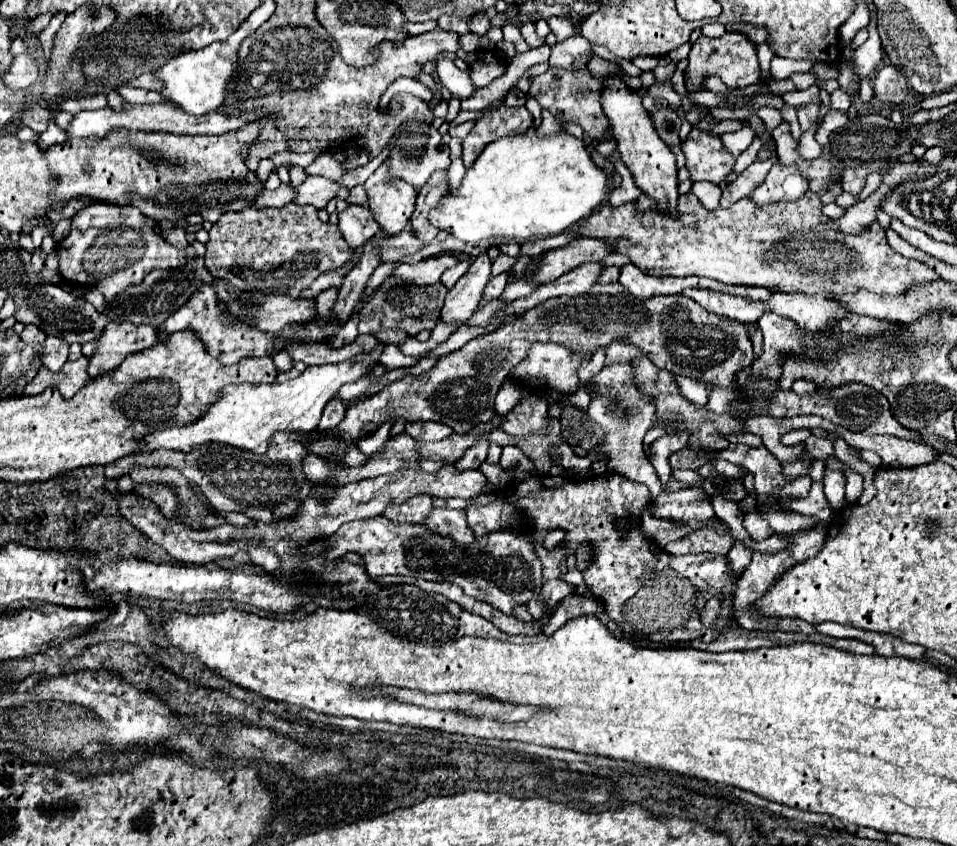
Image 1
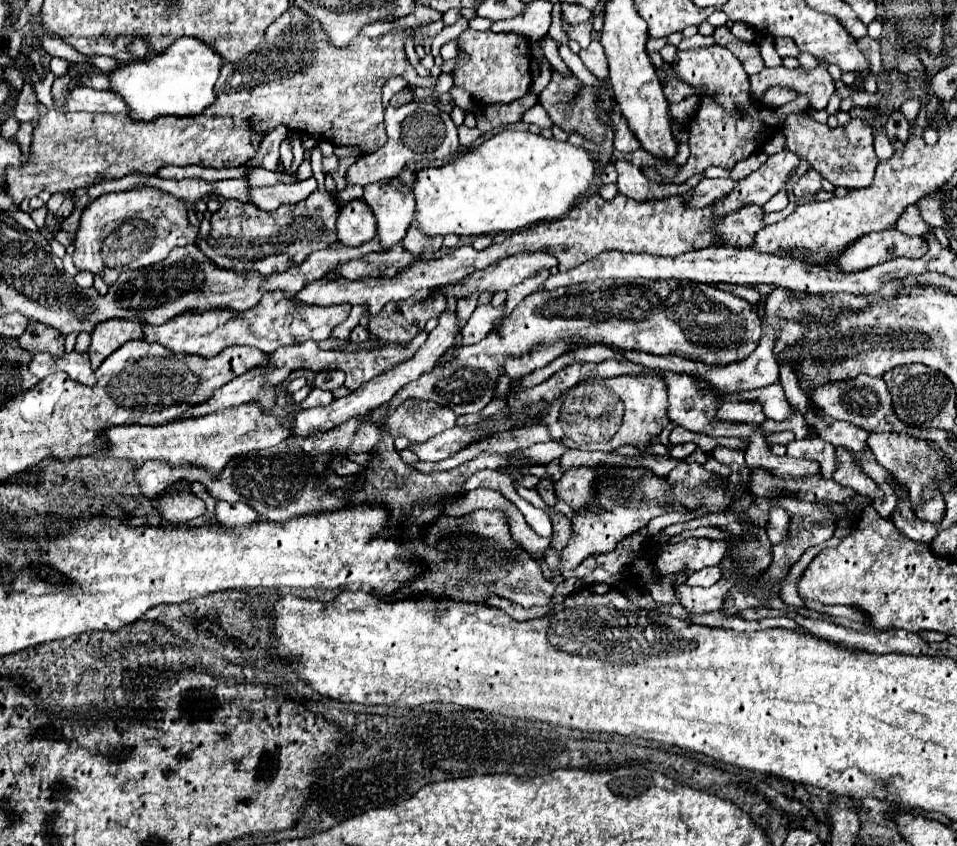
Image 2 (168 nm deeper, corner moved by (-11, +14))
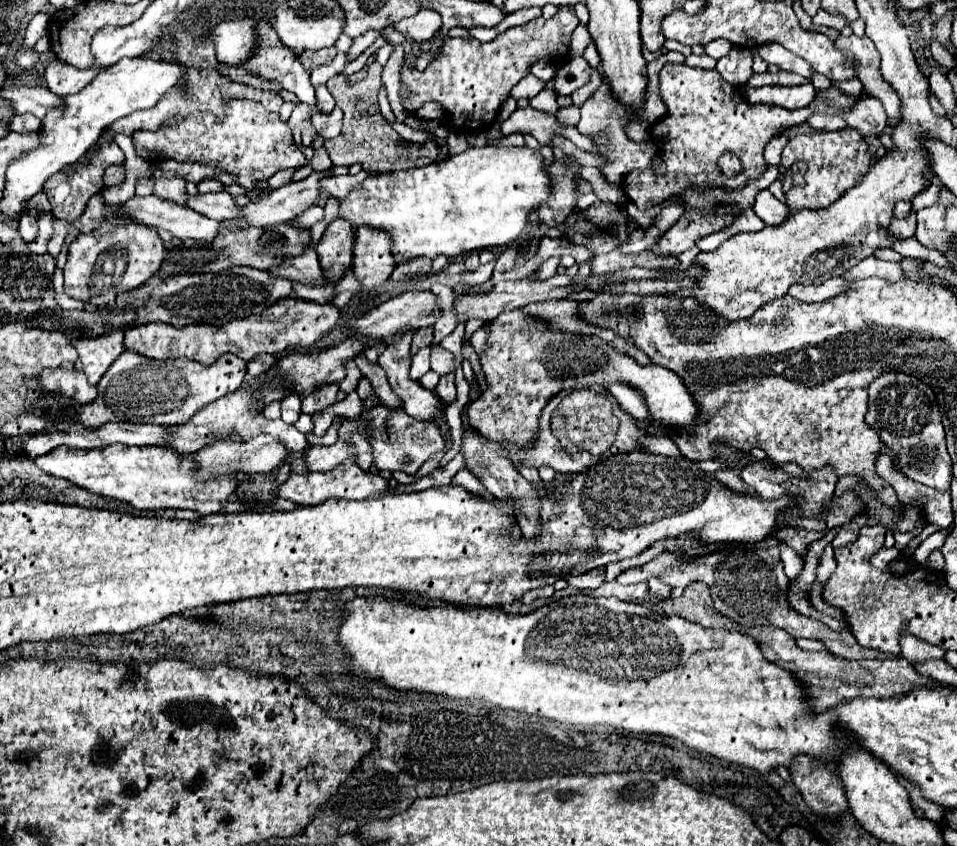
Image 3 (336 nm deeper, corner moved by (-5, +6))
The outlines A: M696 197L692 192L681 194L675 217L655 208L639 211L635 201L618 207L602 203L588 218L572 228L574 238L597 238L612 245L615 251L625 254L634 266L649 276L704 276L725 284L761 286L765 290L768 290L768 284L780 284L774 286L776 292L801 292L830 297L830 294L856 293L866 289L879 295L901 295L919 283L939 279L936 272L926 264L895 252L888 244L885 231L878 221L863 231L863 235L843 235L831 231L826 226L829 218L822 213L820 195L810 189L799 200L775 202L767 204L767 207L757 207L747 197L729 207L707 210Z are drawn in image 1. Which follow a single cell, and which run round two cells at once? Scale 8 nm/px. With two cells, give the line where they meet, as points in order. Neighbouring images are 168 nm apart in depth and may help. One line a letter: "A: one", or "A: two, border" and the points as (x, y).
A: one

